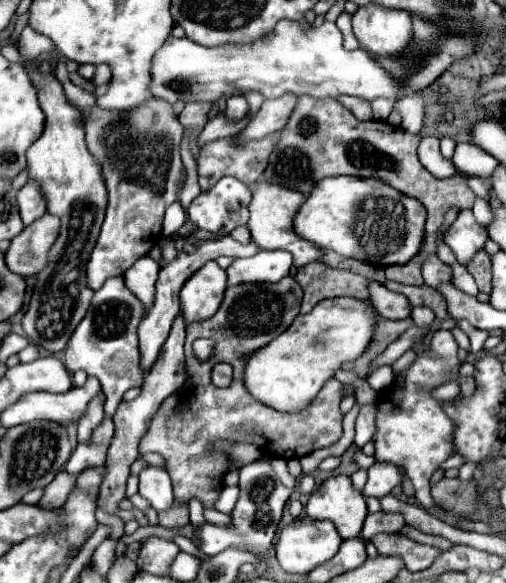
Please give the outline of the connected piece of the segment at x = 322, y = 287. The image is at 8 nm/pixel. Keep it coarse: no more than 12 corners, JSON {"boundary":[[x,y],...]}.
{"boundary":[[324,263],[298,269],[300,313],[346,295],[370,299],[368,277]]}

